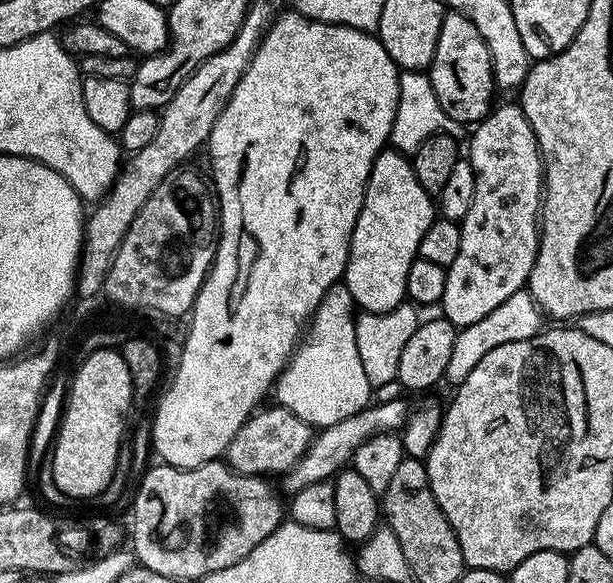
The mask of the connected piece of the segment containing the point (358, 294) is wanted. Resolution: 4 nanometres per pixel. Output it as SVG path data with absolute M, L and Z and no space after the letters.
M385 148L374 159L362 211L354 223L348 262L342 284L365 313L384 313L405 304L406 275L420 251L422 235L434 220L434 197L414 175L411 160L395 149Z

